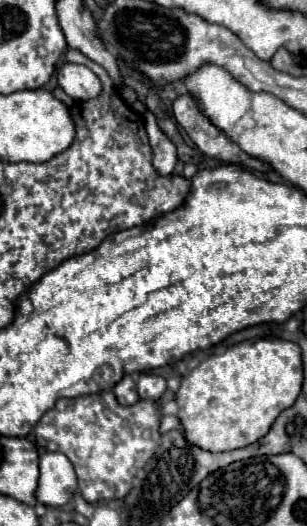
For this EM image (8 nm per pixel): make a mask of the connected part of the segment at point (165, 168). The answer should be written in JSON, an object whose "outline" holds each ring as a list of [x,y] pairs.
{"outline":[[[145,112],[145,130],[149,136],[149,144],[153,150],[153,168],[159,176],[169,176],[177,164],[177,152],[173,142],[159,130],[153,112]]]}

